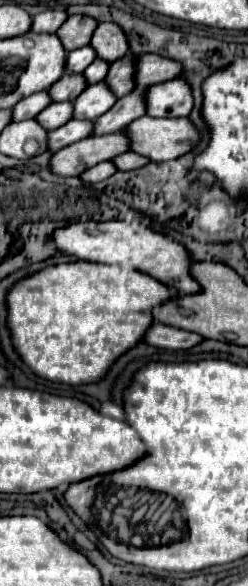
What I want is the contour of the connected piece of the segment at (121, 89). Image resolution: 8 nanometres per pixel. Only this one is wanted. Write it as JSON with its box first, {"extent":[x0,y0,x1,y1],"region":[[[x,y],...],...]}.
{"extent":[105,52,137,98],"region":[[[129,52],[127,56],[111,64],[109,76],[105,78],[105,82],[113,88],[115,96],[121,98],[135,88],[135,62],[137,62],[137,54]]]}

